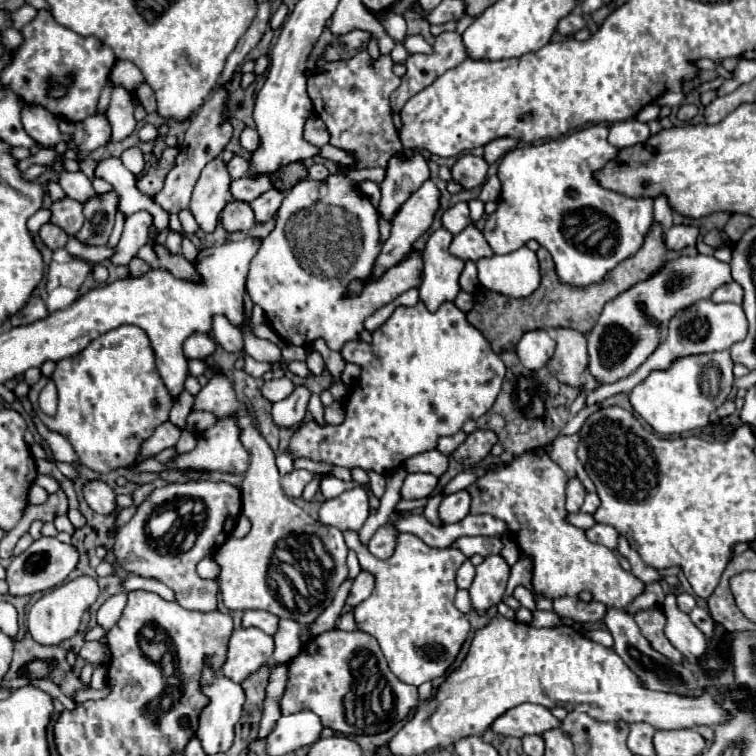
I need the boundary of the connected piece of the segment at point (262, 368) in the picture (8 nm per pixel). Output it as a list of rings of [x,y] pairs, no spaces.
[[[247,354],[244,355],[245,359],[245,372],[249,374],[249,376],[253,376],[253,378],[261,378],[269,368],[271,368],[271,364],[267,364],[267,362],[257,362],[257,360],[253,360],[251,356]]]

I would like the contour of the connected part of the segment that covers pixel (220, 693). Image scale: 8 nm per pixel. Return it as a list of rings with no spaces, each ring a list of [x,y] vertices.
[[[205,660],[205,668],[201,674],[201,692],[209,698],[209,704],[201,710],[199,714],[199,728],[197,728],[197,736],[203,744],[203,750],[207,754],[215,754],[215,752],[225,752],[229,750],[231,742],[233,742],[233,728],[241,716],[241,708],[245,702],[245,692],[241,688],[241,684],[219,676],[219,670],[215,670],[211,666],[209,660]]]

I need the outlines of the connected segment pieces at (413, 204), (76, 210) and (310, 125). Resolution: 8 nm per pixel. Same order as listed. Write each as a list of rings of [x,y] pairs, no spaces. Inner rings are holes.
[[[427,180],[417,192],[413,192],[413,196],[405,204],[401,204],[401,208],[391,218],[391,234],[385,240],[383,250],[381,250],[381,254],[379,254],[377,262],[375,262],[375,270],[373,270],[375,276],[381,276],[381,272],[385,268],[391,268],[393,264],[401,262],[403,256],[411,250],[413,242],[431,228],[433,218],[435,218],[435,214],[439,210],[439,198],[441,198],[441,190],[437,188],[437,184],[433,180]]]
[[[65,198],[65,200],[53,202],[51,212],[53,212],[51,222],[57,224],[57,226],[61,226],[69,236],[75,236],[81,230],[83,220],[85,220],[83,218],[83,206],[77,204],[75,200]]]
[[[313,114],[313,116],[307,120],[307,124],[305,124],[305,140],[321,148],[321,146],[329,144],[329,138],[331,138],[331,136],[329,136],[329,130],[327,130],[325,122],[323,122],[319,116]]]

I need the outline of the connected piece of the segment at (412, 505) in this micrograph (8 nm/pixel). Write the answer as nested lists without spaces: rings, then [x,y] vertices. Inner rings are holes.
[[[419,498],[419,500],[401,500],[401,502],[397,504],[397,510],[399,510],[399,512],[405,512],[405,510],[409,510],[409,512],[419,512],[419,510],[423,510],[425,504],[427,504],[425,498]]]

